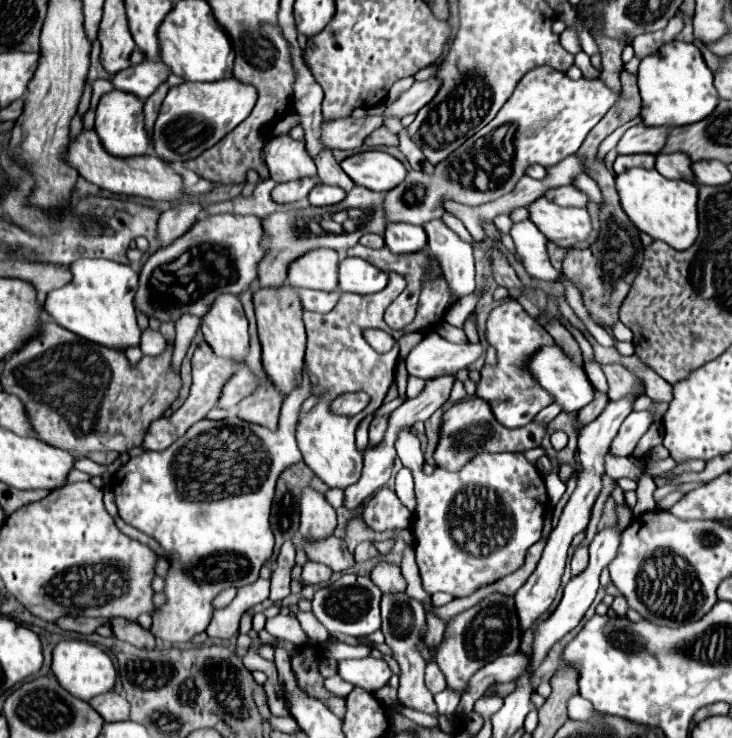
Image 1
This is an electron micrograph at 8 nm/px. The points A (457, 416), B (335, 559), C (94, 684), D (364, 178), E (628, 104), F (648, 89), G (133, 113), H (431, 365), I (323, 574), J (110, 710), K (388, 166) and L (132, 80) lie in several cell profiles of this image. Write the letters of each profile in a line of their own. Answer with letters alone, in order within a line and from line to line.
A
B
C
D K
E
F
G
H
I
J
L

